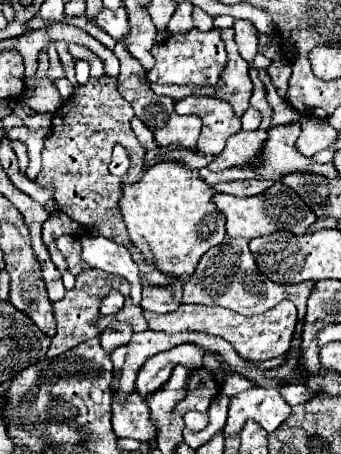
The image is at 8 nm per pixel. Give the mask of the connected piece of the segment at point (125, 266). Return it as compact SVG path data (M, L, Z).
M82 235L82 257L92 268L126 278L132 287L132 299L140 303L140 293L144 287L140 283L139 268L126 247L106 237Z

